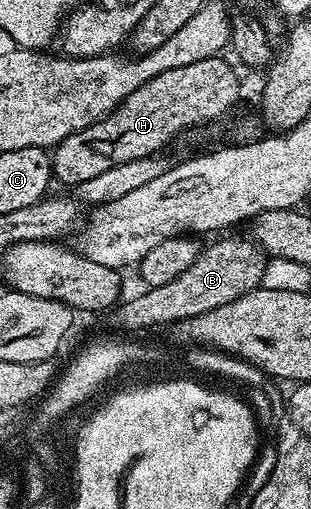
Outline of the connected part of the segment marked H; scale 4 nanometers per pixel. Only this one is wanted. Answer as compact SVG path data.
M223 56L207 57L198 63L189 63L187 67L164 71L162 75L150 79L150 83L138 87L138 91L134 91L134 95L120 104L109 117L103 117L98 123L70 134L65 141L55 146L52 153L55 180L75 187L80 185L80 177L94 179L94 175L102 175L102 171L110 171L110 167L118 167L118 163L130 163L130 159L159 154L179 133L184 133L195 125L204 125L207 121L216 121L223 113L230 112L240 101L240 77L236 74L237 66L231 60L224 60Z

